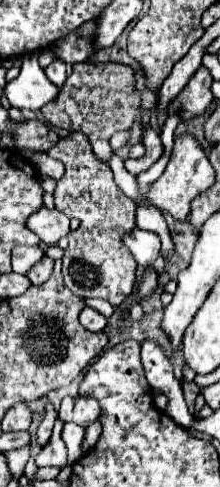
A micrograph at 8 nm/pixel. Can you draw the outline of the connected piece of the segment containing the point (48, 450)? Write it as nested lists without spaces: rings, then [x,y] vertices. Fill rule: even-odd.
[[[57,420],[55,422],[55,428],[53,428],[53,434],[51,434],[51,442],[49,446],[45,446],[37,458],[35,458],[35,464],[41,468],[41,466],[55,466],[55,468],[65,468],[67,466],[67,448],[61,440],[61,426],[63,422]]]

